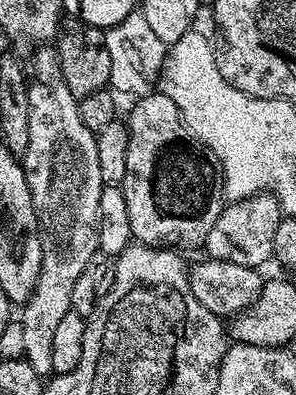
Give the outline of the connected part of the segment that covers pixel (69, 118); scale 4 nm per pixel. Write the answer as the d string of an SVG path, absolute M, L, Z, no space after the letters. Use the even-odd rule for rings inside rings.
M58 53L34 55L35 63L29 66L29 144L21 156L25 180L33 200L35 215L39 221L39 232L43 235L43 255L41 270L37 276L35 290L27 302L22 303L23 315L18 319L21 333L25 339L23 358L31 365L33 372L41 376L50 375L53 371L53 335L57 323L65 317L71 308L73 284L77 284L85 264L93 260L99 248L99 213L101 212L101 192L105 183L101 180L101 164L97 157L96 131L85 128L81 120L79 99L69 92L61 76Z

